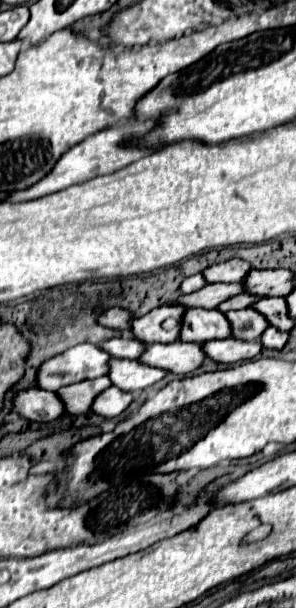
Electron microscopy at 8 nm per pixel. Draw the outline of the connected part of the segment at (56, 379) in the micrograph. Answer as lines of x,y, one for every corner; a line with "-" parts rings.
78,344
42,364
42,372
38,372
38,388
56,392
68,384
106,376
110,372
110,360
112,356
102,352
96,344

